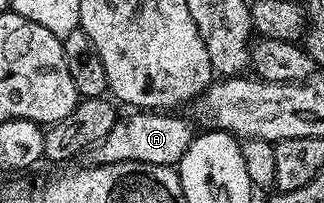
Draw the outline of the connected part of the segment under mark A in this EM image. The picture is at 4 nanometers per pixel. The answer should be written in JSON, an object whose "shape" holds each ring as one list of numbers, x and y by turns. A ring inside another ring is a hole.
{"shape":[[129,112,126,118,125,115,118,117,104,140,88,151,88,161,98,166,116,162,142,162,176,167,183,152,187,152,193,142,195,126,188,117,172,118,173,116,169,112]]}

